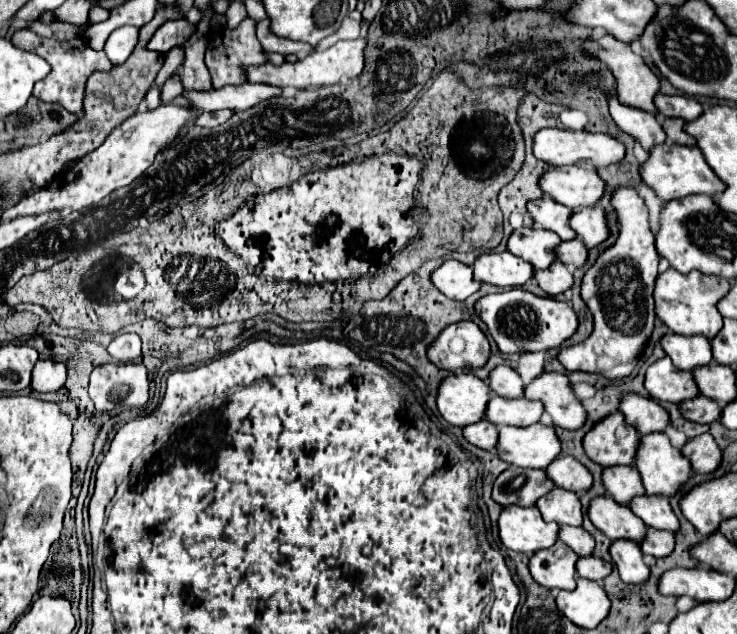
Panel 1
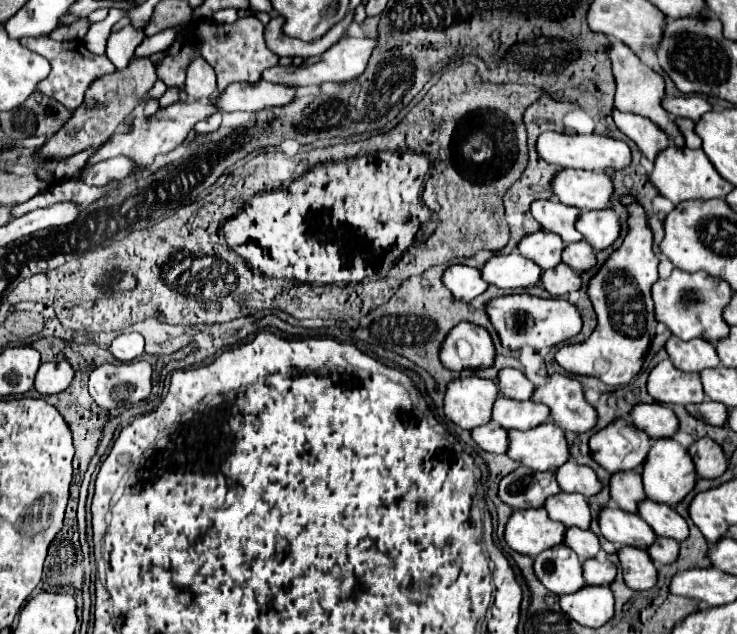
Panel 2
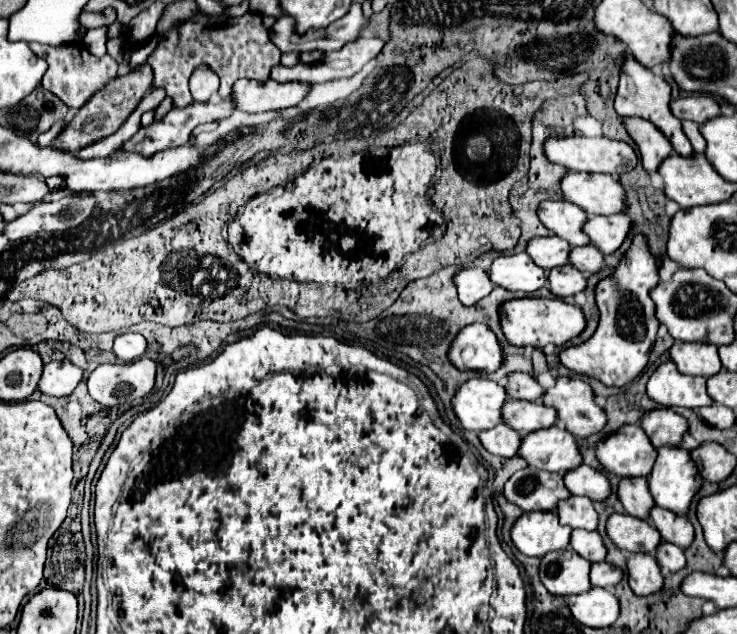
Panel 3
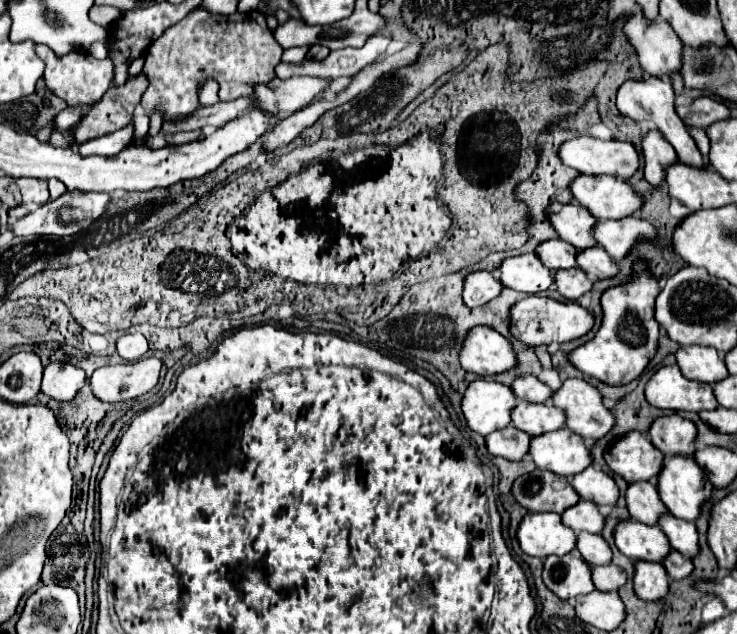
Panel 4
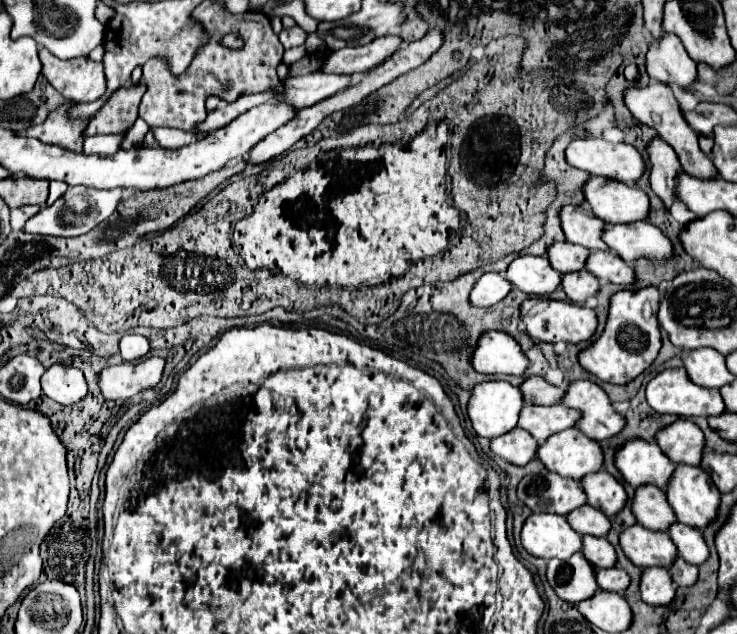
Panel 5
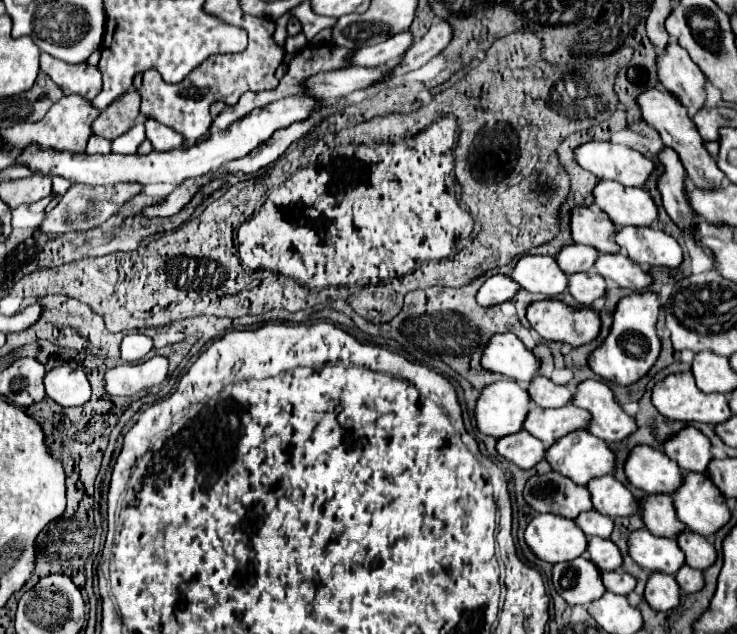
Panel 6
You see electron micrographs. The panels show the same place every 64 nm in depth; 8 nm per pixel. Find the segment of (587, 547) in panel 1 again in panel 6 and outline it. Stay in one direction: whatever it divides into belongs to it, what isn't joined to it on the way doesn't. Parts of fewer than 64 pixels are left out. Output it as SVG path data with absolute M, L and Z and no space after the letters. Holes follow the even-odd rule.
M590 538L588 540L588 558L602 570L618 570L622 566L622 554L612 540Z

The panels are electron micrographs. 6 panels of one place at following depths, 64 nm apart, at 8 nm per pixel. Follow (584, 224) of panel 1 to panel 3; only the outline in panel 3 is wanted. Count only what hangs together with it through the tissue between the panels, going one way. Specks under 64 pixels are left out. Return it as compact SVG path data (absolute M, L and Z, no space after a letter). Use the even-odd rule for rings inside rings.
M626 214L616 216L590 216L584 232L590 236L592 244L600 248L602 254L614 254L622 242L626 240L628 232L632 230L632 220Z

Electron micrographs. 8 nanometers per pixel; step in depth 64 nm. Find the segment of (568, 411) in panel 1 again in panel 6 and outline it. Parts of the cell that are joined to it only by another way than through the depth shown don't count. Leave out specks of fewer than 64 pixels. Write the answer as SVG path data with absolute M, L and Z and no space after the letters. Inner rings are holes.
M586 380L578 386L578 392L574 396L574 404L592 412L592 424L590 432L608 444L622 442L630 434L636 432L636 420L628 416L618 400L614 398L614 392L608 384L598 380Z

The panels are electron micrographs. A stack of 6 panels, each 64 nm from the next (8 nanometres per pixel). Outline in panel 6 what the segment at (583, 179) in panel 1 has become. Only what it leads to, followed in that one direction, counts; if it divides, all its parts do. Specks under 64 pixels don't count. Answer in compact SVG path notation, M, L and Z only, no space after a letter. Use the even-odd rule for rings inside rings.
M602 180L594 188L594 200L596 206L602 208L616 226L652 226L658 218L658 208L644 188L624 188L622 184Z

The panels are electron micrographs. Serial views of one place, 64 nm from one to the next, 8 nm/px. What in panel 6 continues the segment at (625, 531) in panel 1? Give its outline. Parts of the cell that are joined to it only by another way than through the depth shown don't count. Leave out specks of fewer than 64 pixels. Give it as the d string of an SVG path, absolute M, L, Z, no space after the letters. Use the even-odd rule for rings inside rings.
M646 528L630 534L628 550L632 560L648 572L676 574L686 562L686 556L676 540L652 536L652 532L648 532Z

